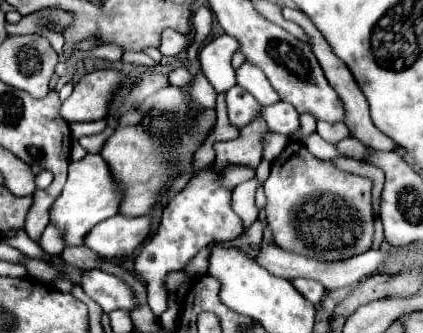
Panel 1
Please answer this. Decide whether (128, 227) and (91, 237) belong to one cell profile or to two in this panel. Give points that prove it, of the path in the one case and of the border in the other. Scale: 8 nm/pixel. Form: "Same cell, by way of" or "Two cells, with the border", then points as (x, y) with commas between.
Same cell, by way of (102, 244)

